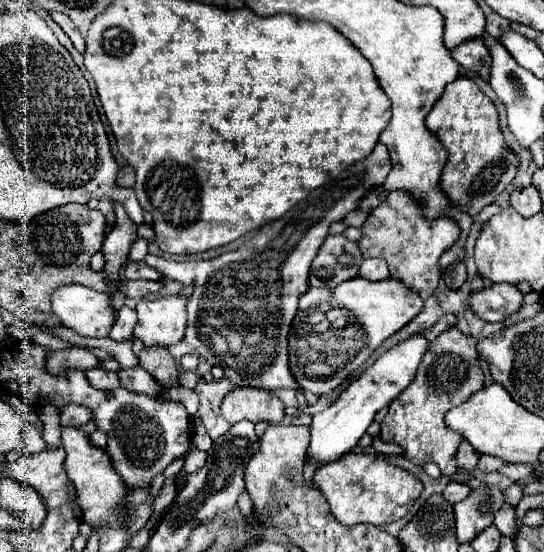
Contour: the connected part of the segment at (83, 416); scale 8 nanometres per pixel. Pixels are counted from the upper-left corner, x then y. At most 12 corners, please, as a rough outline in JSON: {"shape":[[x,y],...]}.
{"shape":[[69,404],[60,415],[60,424],[81,426],[92,418],[90,410]]}

